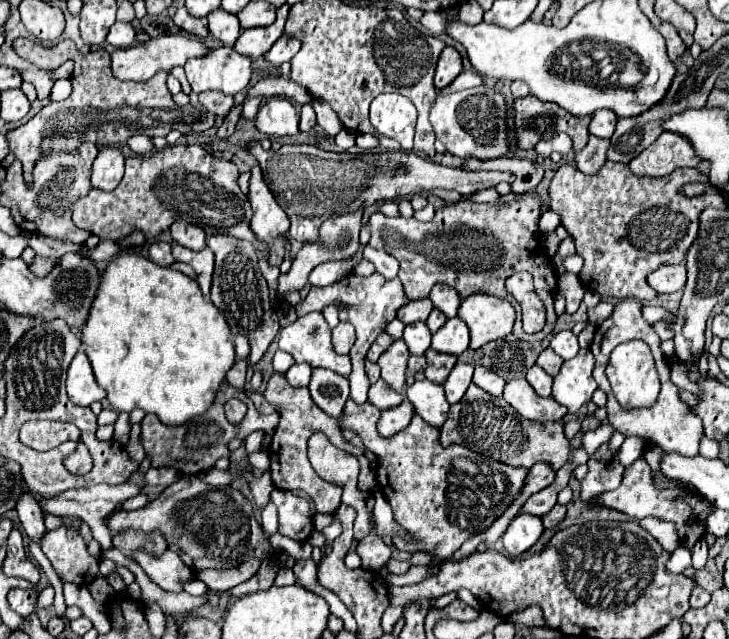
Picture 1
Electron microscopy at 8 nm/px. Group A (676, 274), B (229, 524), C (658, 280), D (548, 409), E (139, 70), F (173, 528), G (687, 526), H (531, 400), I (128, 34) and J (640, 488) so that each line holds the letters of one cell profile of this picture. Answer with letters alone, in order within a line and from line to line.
A C
B F
D H
E
G J
I

